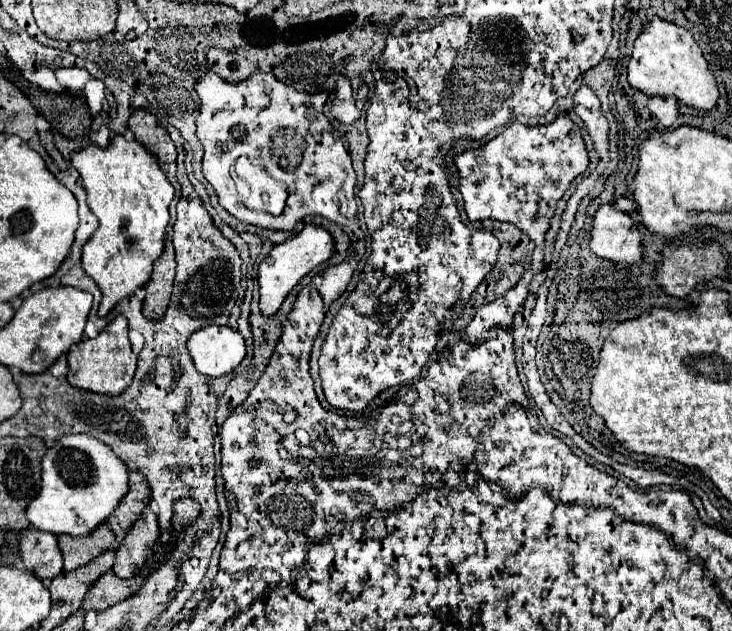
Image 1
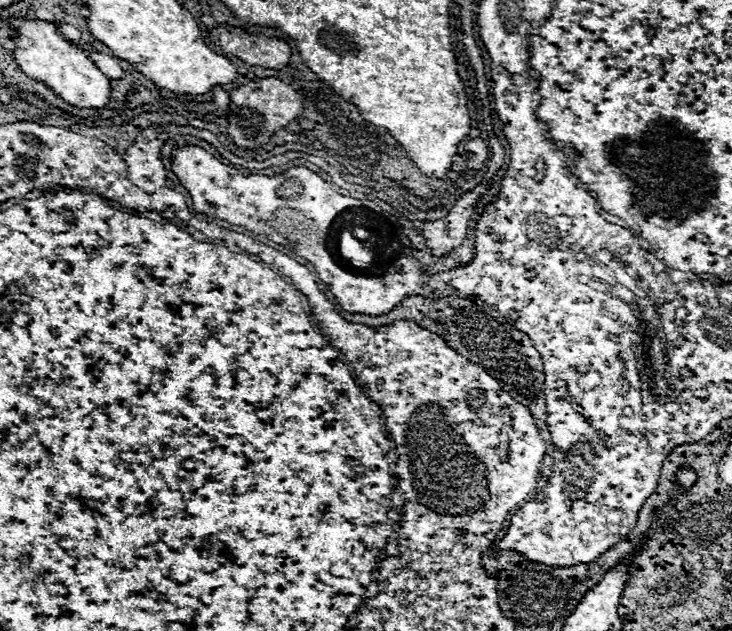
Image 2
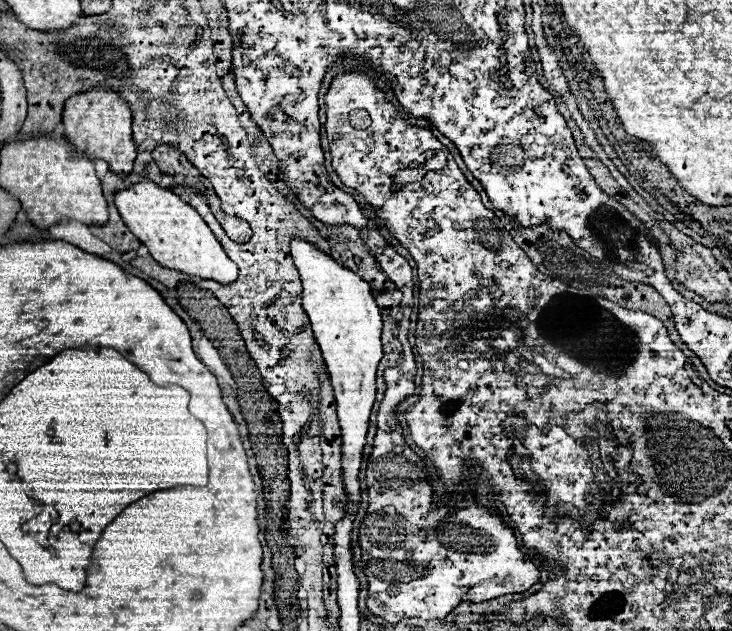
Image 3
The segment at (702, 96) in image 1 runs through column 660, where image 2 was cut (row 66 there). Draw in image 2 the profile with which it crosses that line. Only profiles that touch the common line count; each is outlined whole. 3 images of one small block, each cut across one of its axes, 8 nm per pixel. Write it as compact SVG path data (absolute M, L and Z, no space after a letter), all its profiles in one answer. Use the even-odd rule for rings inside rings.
M20 18L12 22L12 28L16 30L14 38L18 40L18 46L14 48L14 58L28 78L42 82L58 98L78 108L104 108L108 104L112 94L110 80L96 68L96 64L84 54L82 48L62 40L52 22Z

